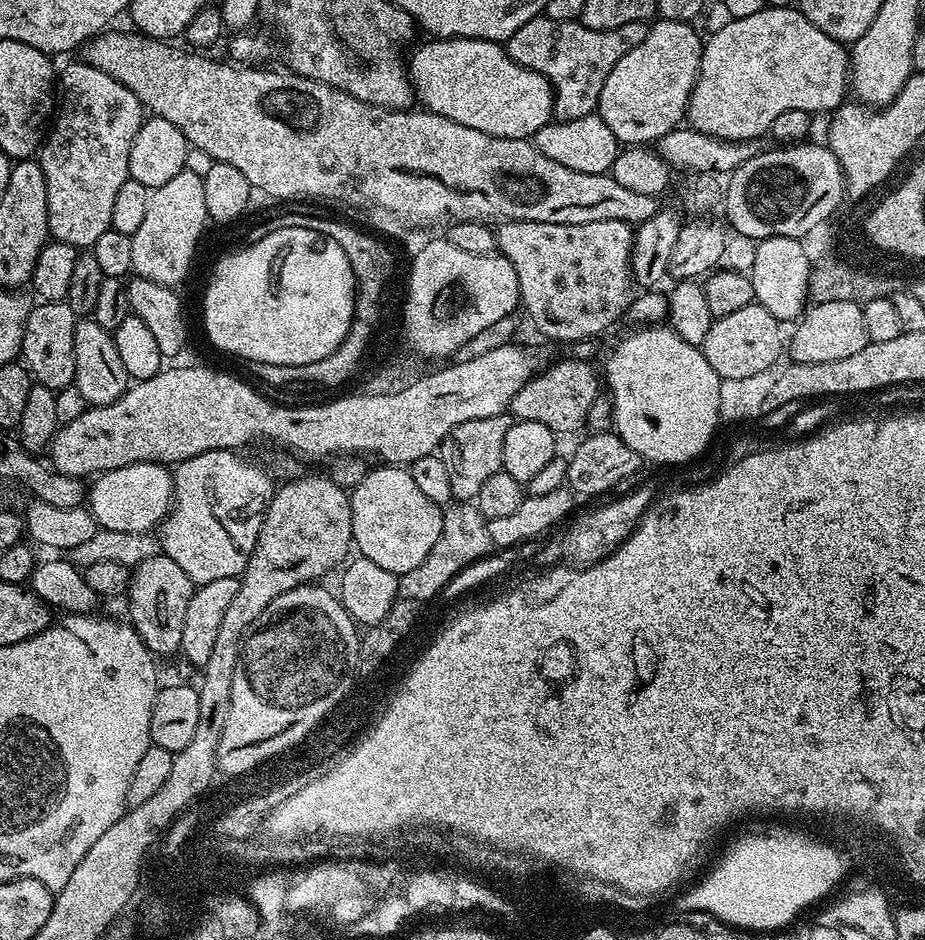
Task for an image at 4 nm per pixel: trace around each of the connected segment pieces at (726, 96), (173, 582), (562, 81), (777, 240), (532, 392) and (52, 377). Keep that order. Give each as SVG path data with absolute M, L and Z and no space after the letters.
M765 6L762 10L758 10L758 14L750 14L750 18L732 19L728 26L723 27L717 33L709 35L704 40L704 49L702 50L702 58L700 59L700 73L696 79L694 90L690 94L690 102L686 113L686 120L691 127L698 132L705 132L711 136L717 136L723 140L760 140L764 135L771 133L774 118L786 114L786 110L806 110L813 114L825 112L831 114L845 103L847 93L850 88L850 52L845 45L840 44L834 38L830 38L826 34L822 34L822 30L818 30L818 26L814 26L814 22L810 22L804 17L799 7L790 8L773 8Z
M163 554L154 558L146 558L146 562L132 569L132 581L128 584L128 616L142 642L152 651L153 656L177 655L182 642L182 621L186 619L186 606L190 606L190 598L194 591L191 578L174 562L174 558Z
M546 15L535 16L526 26L518 26L506 41L506 51L522 66L542 74L552 83L556 120L573 120L593 115L591 103L600 97L610 70L625 54L630 54L638 42L648 37L649 25L643 20L626 22L614 30L590 30L579 20L555 20Z
M775 236L759 241L755 248L756 253L752 256L752 269L750 269L756 295L755 303L770 310L770 314L774 314L774 318L778 321L799 321L810 300L808 279L811 274L811 264L807 261L805 252L802 251L799 239Z
M567 358L552 364L548 369L533 376L518 394L512 399L511 415L516 420L526 422L542 422L542 426L550 426L550 430L557 434L576 432L585 427L590 408L602 392L602 382L593 366L587 360Z
M40 302L33 307L29 317L26 318L24 337L22 338L20 351L22 353L23 363L26 365L29 372L32 373L32 379L37 384L42 384L47 388L51 388L53 392L58 393L63 388L70 388L75 385L76 382L76 367L74 366L74 334L76 333L76 321L78 317L72 312L72 307L66 302Z

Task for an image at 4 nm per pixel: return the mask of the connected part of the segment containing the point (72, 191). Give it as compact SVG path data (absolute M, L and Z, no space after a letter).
M87 62L68 64L59 69L58 84L64 87L64 101L59 101L58 115L40 146L38 163L46 178L46 206L48 207L48 234L52 240L66 242L78 250L91 249L101 234L112 227L110 214L114 211L114 197L117 196L122 182L130 179L128 159L134 134L144 125L146 110L134 98L131 90L126 90L122 82L110 78L102 70L90 66Z

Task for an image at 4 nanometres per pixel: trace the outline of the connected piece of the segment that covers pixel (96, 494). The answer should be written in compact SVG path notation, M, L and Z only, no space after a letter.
M131 464L99 473L86 492L86 507L97 525L106 530L152 532L174 503L174 476L165 465Z

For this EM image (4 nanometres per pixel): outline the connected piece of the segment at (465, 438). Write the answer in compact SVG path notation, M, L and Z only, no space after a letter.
M505 414L494 418L474 418L474 422L462 422L440 444L438 455L446 462L446 471L450 477L450 490L460 502L475 501L478 490L493 474L502 471L502 446L506 442L506 433L514 423L511 415Z

